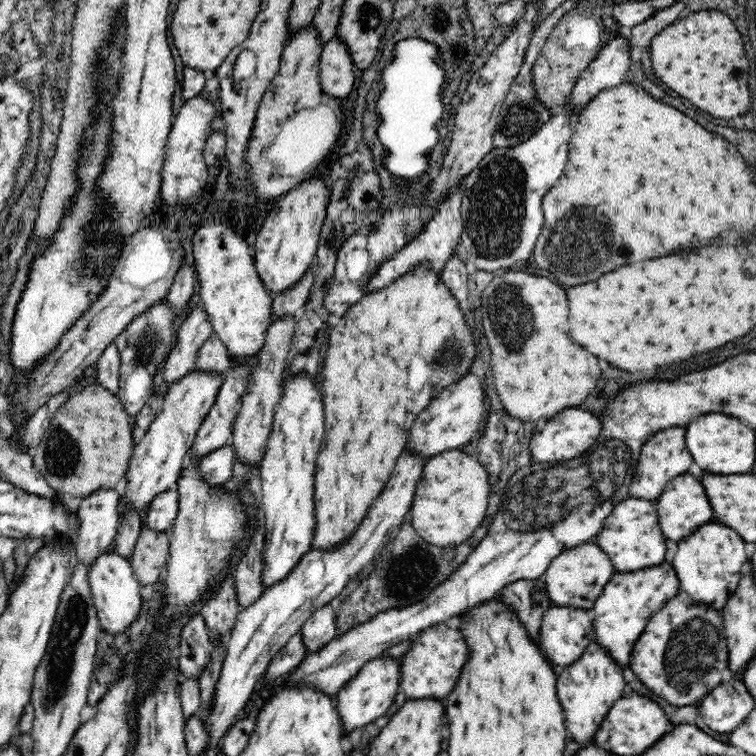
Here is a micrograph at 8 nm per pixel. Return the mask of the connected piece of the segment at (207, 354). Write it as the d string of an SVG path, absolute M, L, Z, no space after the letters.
M214 332L210 335L206 342L200 346L197 355L196 369L200 373L216 373L216 375L224 375L231 369L232 356L226 345L220 340L220 337Z

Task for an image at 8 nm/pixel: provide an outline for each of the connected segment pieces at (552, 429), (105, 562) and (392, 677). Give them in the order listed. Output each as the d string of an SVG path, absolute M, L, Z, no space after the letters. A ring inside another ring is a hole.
M566 408L560 412L558 418L546 420L530 440L529 449L533 462L547 464L559 460L572 460L584 453L602 432L602 422L588 410L580 408ZM548 422L548 424L546 424Z
M112 548L106 550L88 568L88 583L90 583L90 592L102 631L106 631L110 635L123 634L126 628L129 628L130 624L136 620L136 616L140 614L143 601L140 596L142 584L134 575L130 561L120 556Z
M381 655L369 660L352 680L348 680L338 692L337 711L339 712L343 732L351 732L356 728L364 728L368 723L374 722L386 714L392 706L396 694L400 691L400 658L390 655Z

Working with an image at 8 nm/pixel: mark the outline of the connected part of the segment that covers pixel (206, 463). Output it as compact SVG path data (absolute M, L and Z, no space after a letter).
M231 443L213 450L198 460L200 475L211 486L220 486L232 478L235 449Z

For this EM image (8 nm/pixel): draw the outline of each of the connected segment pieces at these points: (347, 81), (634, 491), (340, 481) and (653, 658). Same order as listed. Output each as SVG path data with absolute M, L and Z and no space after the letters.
M334 37L326 42L320 54L320 85L322 91L330 97L340 99L348 96L354 88L356 76L350 49L340 37Z
M666 428L655 432L642 446L638 464L632 475L629 477L625 488L627 495L634 498L646 498L646 500L656 500L666 485L672 478L684 474L690 470L693 458L686 450L684 442L686 430L684 428Z
M418 264L414 270L406 272L404 276L396 279L396 282L388 284L386 288L378 290L378 292L366 293L354 306L351 306L341 317L339 323L330 328L328 352L326 352L326 362L324 362L324 370L322 370L322 400L324 400L324 412L326 412L326 434L321 442L318 451L317 463L315 468L315 485L314 485L314 508L315 508L315 531L314 538L311 542L311 550L336 550L342 542L346 542L356 528L360 526L360 522L366 518L368 508L374 504L384 491L384 486L394 470L394 464L400 456L400 452L404 450L412 424L418 418L418 414L430 404L430 401L436 397L436 394L458 382L466 372L470 374L470 366L476 361L476 345L472 340L472 334L466 321L464 313L460 310L458 301L448 287L444 284L440 274L434 274L427 264Z
M680 590L652 615L632 648L629 666L639 680L670 704L698 705L722 682L722 672L729 668L721 611L698 604Z

